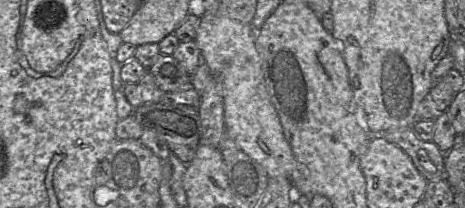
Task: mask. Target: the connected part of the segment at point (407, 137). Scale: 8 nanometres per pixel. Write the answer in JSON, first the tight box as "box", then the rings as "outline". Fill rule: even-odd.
{"box":[383,127,445,182],"outline":[[[413,127],[386,132],[383,136],[410,156],[428,182],[445,178],[445,153],[434,141],[422,141]]]}

